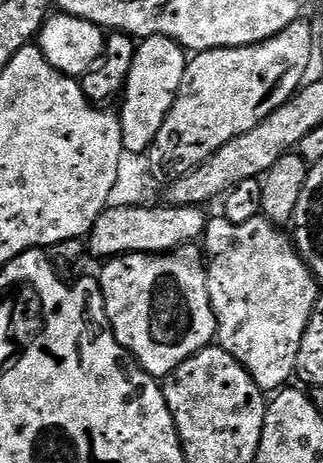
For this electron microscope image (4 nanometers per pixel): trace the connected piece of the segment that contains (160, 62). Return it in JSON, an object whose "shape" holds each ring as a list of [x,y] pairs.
{"shape":[[[146,36],[137,43],[134,66],[130,66],[128,81],[118,107],[125,153],[132,155],[133,152],[143,157],[154,138],[158,138],[158,130],[162,130],[162,122],[166,122],[170,106],[174,106],[178,86],[182,86],[182,74],[186,74],[189,59],[185,48],[168,36]]]}

